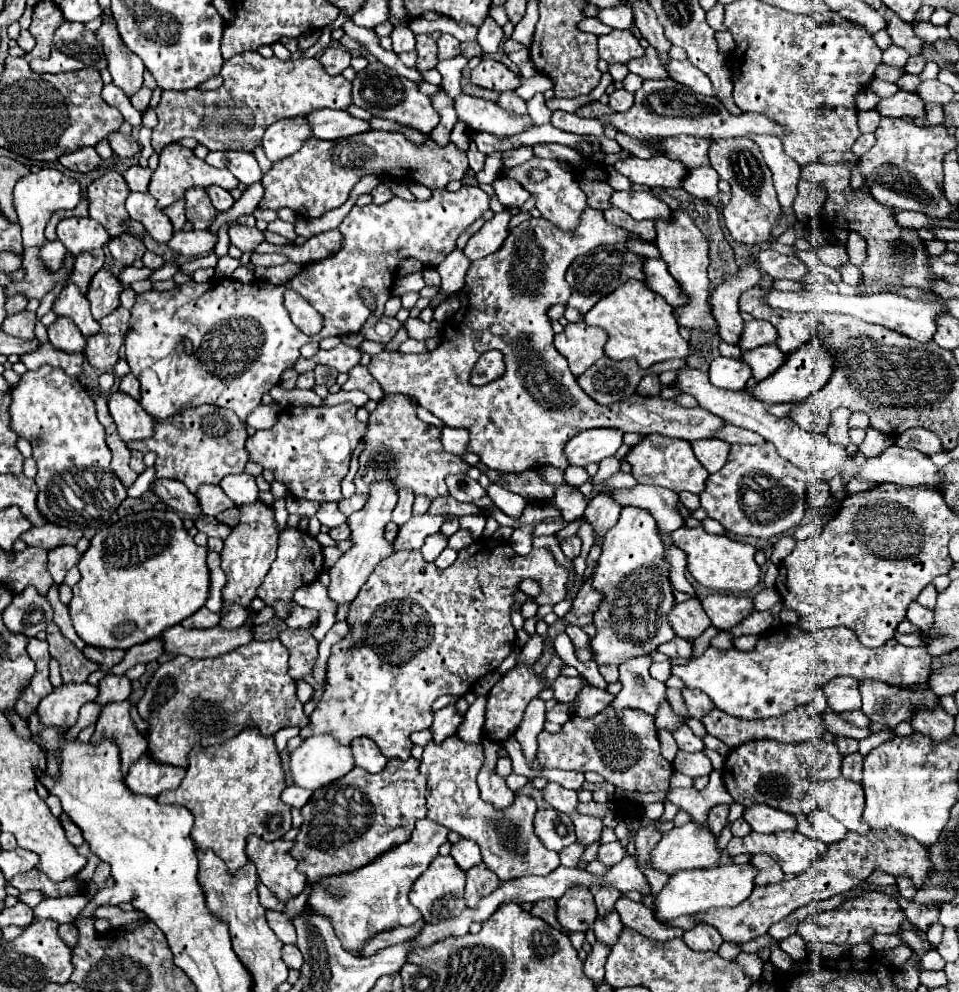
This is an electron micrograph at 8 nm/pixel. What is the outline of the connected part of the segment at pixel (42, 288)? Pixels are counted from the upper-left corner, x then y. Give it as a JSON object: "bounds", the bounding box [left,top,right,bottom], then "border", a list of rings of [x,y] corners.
{"bounds":[5,247,75,299],"border":[[[29,247],[23,251],[23,259],[27,263],[27,267],[25,267],[27,277],[21,283],[13,283],[13,285],[5,287],[5,295],[15,295],[15,291],[23,293],[23,289],[25,289],[29,299],[33,299],[33,297],[41,299],[49,289],[55,287],[55,283],[69,279],[71,269],[73,269],[73,261],[75,261],[72,254],[68,253],[59,271],[51,271],[49,267],[43,265],[39,257],[39,250],[39,247]]]}

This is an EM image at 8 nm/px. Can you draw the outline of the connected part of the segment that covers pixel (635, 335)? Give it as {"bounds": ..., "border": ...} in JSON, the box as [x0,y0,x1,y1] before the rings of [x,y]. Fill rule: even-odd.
{"bounds":[583,279,689,369],"border":[[[631,279],[609,297],[603,297],[593,305],[593,309],[583,317],[587,325],[601,327],[607,331],[609,341],[605,345],[605,355],[611,361],[635,359],[641,369],[649,369],[653,363],[667,359],[685,359],[689,353],[687,341],[679,335],[679,325],[673,317],[673,307],[667,305],[661,295],[653,293],[643,281]]]}

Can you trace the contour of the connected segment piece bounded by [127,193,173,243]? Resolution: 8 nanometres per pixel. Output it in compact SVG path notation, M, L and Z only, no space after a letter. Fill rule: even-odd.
M129 193L127 197L127 211L129 217L135 221L141 221L147 229L147 233L161 243L167 243L173 235L171 221L163 215L163 211L157 209L155 199L151 193Z

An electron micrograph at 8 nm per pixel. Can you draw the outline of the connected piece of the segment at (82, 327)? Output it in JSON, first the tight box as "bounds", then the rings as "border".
{"bounds":[53,281,99,337],"border":[[[71,281],[61,289],[57,301],[53,301],[53,313],[57,317],[69,317],[85,337],[99,331],[99,323],[91,317],[87,297],[79,293],[77,285],[73,285]]]}

